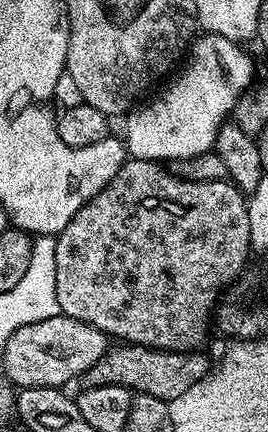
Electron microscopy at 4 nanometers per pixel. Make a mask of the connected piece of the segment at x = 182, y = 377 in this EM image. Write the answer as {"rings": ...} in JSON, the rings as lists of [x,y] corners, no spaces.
{"rings":[[[118,344],[107,350],[106,354],[84,375],[86,386],[123,386],[134,394],[156,396],[170,403],[176,396],[192,388],[210,373],[212,362],[202,352],[179,352],[176,350],[151,350],[149,346]]]}

